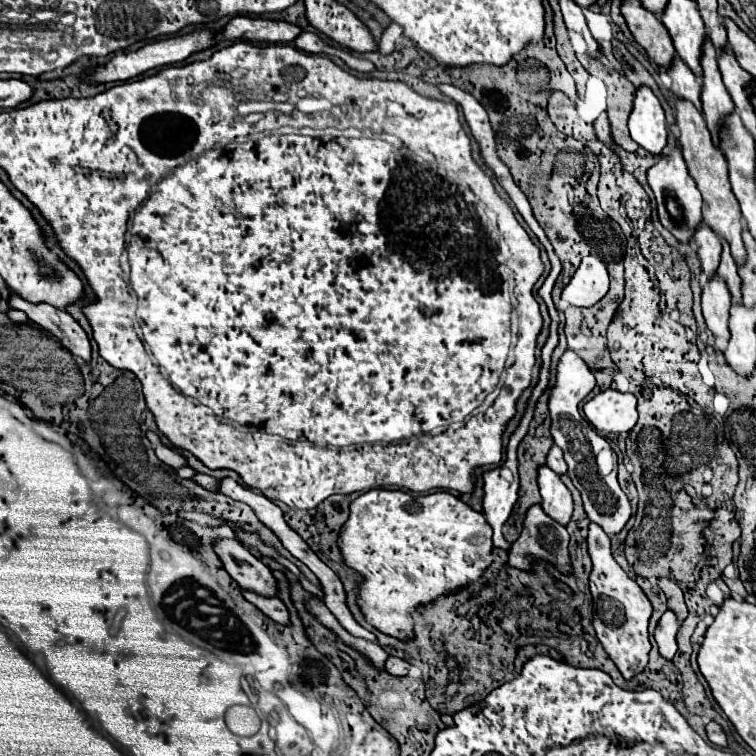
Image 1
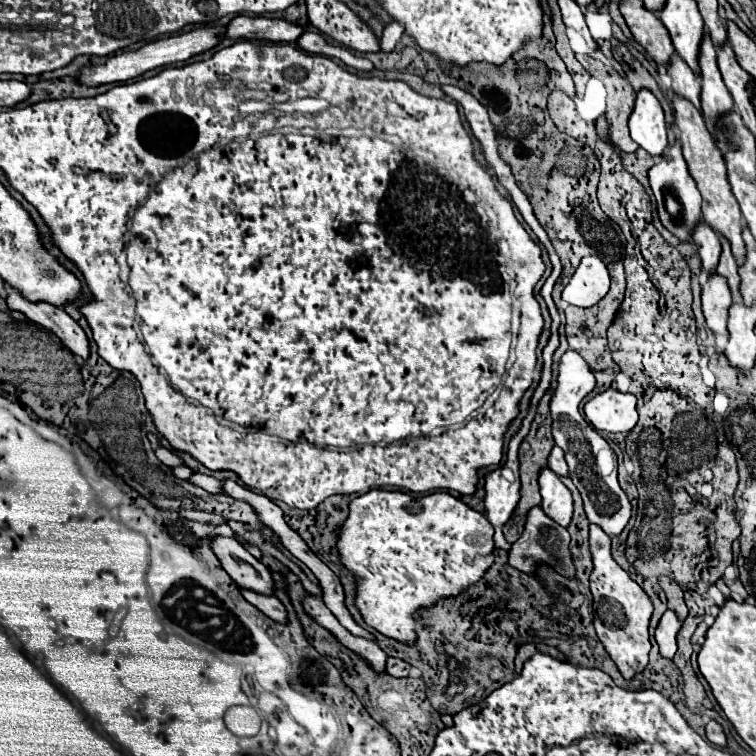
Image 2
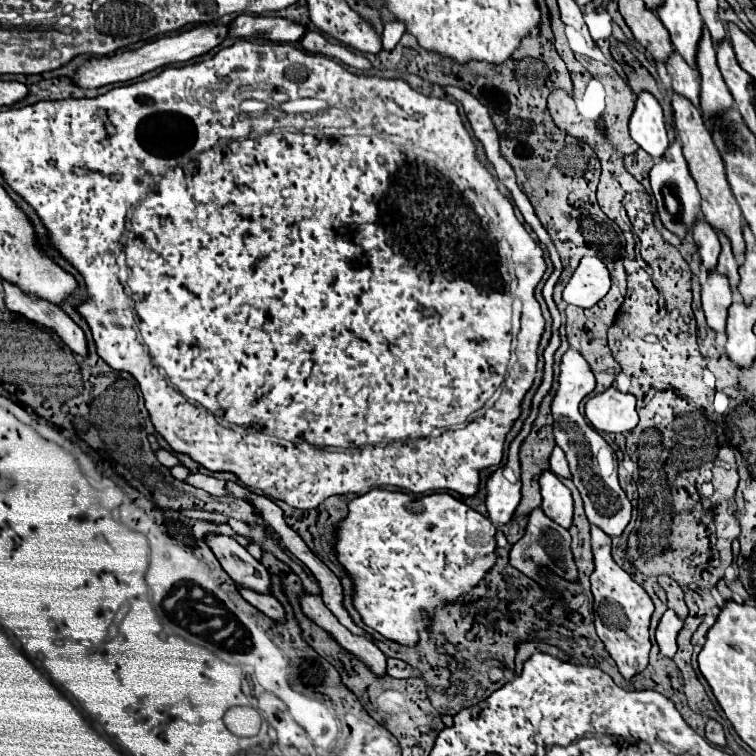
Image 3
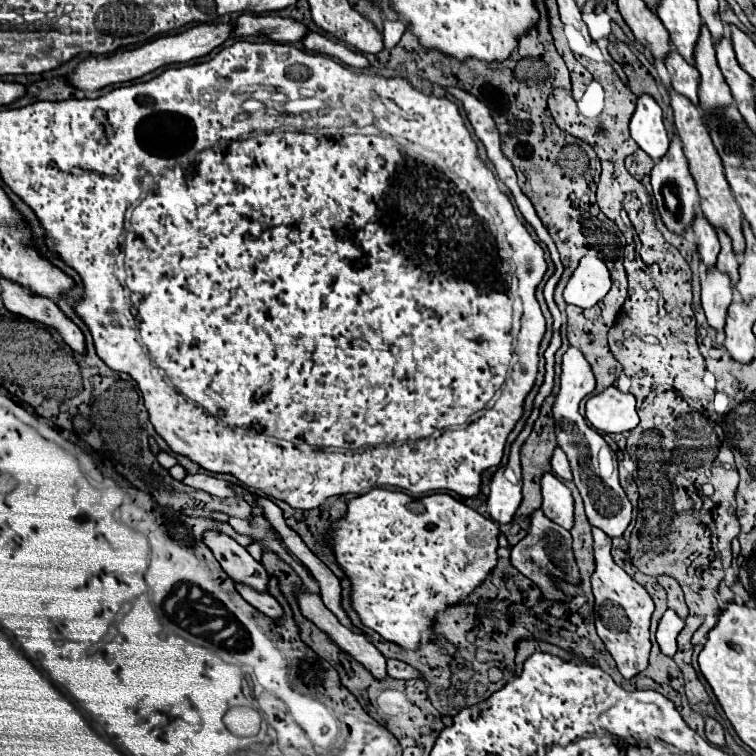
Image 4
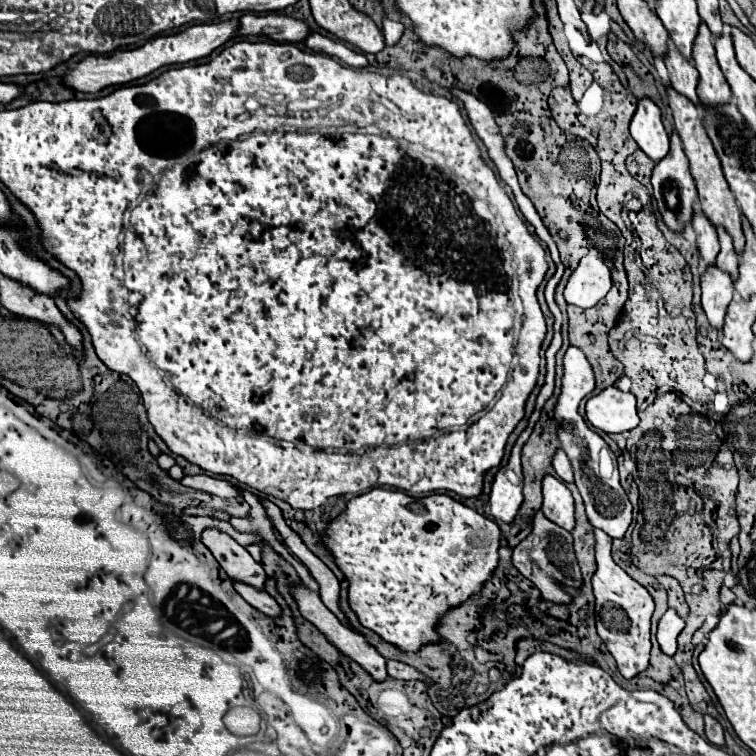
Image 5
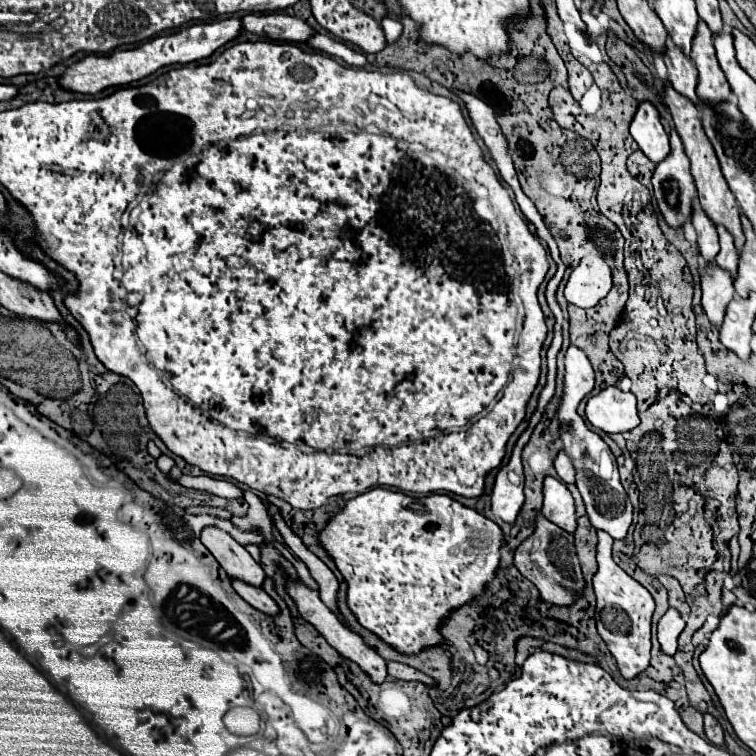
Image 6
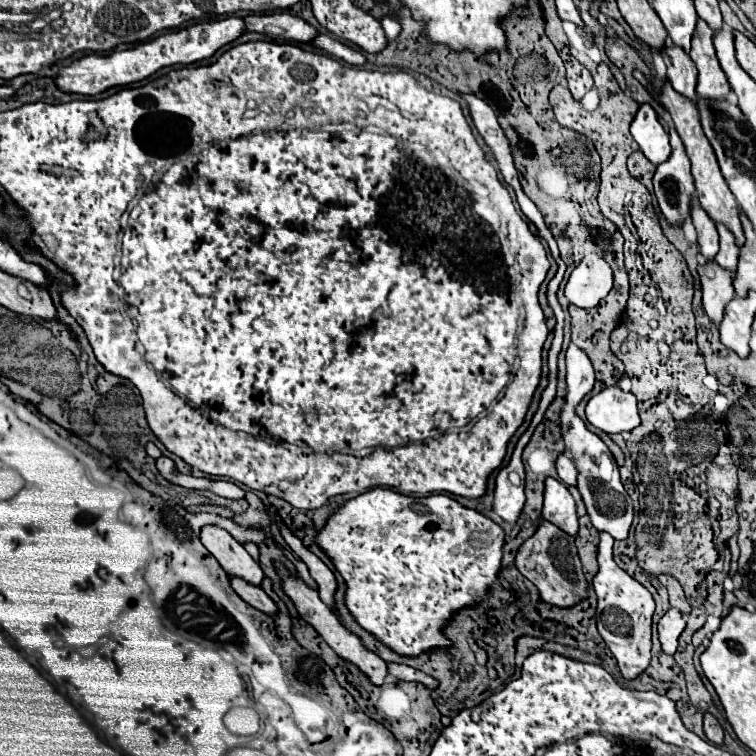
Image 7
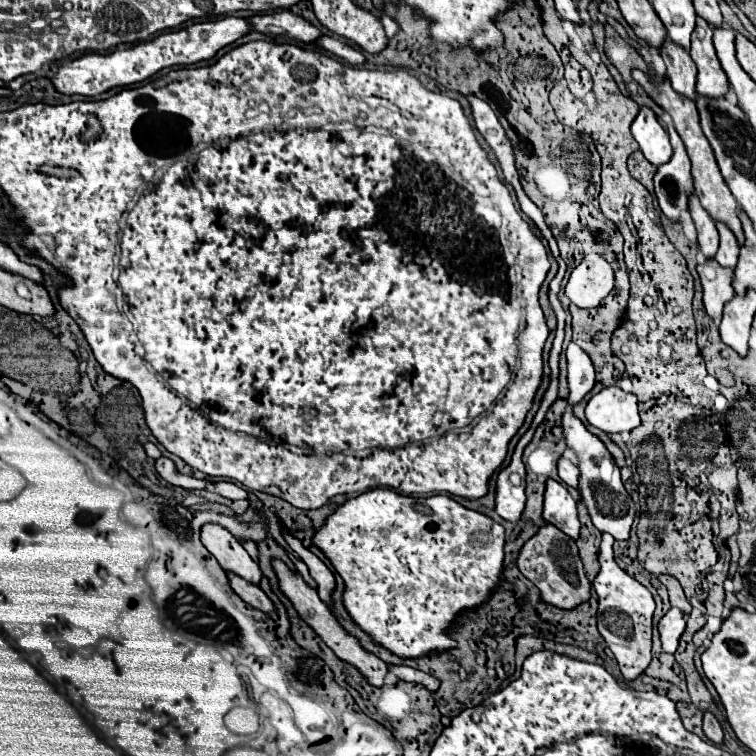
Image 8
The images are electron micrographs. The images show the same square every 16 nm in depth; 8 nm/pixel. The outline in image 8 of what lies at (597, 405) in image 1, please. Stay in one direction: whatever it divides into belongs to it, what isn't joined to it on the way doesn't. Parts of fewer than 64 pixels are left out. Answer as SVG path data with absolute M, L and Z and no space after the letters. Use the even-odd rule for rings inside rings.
M608 386L588 400L586 420L606 434L634 430L640 424L636 396Z

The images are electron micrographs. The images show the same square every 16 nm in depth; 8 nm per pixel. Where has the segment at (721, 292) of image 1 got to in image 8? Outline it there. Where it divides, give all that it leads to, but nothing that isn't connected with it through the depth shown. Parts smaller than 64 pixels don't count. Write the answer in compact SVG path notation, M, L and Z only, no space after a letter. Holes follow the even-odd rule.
M704 260L698 264L698 274L704 290L704 310L716 324L720 324L724 304L734 298L732 270L722 268L716 260Z

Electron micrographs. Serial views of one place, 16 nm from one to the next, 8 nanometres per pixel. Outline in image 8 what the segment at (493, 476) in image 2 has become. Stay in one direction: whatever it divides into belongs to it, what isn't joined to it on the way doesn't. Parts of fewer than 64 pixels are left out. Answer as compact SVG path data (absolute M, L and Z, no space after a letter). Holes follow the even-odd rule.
M500 472L496 480L496 496L494 496L494 510L508 522L516 522L524 510L524 484L514 486L508 480L510 472Z

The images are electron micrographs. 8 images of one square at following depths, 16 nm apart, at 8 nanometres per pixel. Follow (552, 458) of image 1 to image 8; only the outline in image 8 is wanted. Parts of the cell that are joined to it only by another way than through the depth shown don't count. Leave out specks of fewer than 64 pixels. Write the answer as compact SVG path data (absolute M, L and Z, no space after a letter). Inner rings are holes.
M560 456L560 460L558 460L558 476L564 484L578 488L578 468L564 456Z

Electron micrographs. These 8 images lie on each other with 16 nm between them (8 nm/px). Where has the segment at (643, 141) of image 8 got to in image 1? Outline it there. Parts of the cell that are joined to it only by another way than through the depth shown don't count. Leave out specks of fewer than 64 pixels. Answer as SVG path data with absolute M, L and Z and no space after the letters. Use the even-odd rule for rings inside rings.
M640 86L636 90L634 106L628 118L628 128L632 140L638 142L650 154L658 156L664 150L668 138L666 118L660 100L648 86Z

